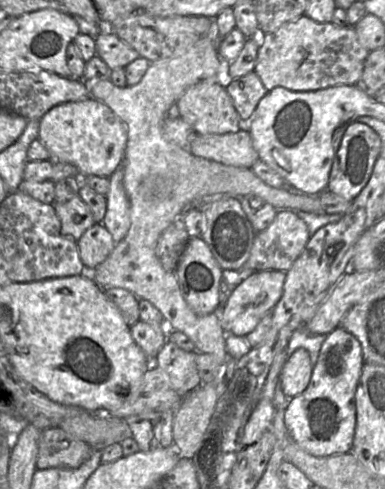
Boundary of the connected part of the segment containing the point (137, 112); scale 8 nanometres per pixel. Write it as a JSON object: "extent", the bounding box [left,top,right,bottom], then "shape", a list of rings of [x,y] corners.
{"extent":[86,24,322,368],"shape":[[[212,24],[209,33],[198,40],[183,54],[151,62],[142,79],[134,86],[118,87],[108,78],[86,81],[90,96],[106,104],[127,128],[127,145],[121,163],[123,169],[123,184],[130,203],[131,224],[125,237],[115,244],[110,255],[99,264],[90,274],[93,280],[103,289],[117,287],[130,291],[138,299],[151,302],[163,315],[168,330],[178,330],[187,335],[194,343],[198,352],[213,355],[222,368],[228,358],[225,346],[227,333],[220,321],[219,313],[200,315],[194,312],[184,300],[177,277],[174,272],[166,271],[156,256],[156,245],[162,232],[183,212],[200,202],[204,197],[226,195],[242,197],[255,195],[264,203],[272,205],[277,210],[289,209],[310,213],[322,213],[318,194],[305,194],[288,189],[288,186],[274,188],[259,179],[250,168],[225,165],[213,160],[193,155],[187,148],[168,141],[162,134],[162,124],[167,117],[171,105],[192,85],[206,79],[223,79],[224,62],[217,52],[218,27]]]}

